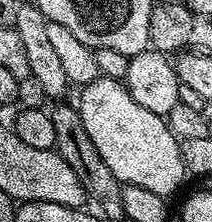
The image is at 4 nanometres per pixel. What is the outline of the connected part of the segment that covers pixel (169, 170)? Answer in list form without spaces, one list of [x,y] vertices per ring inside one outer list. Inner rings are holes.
[[[105,76],[83,85],[79,92],[78,109],[82,124],[111,173],[122,185],[143,186],[146,190],[154,190],[154,194],[159,196],[171,197],[171,192],[186,180],[186,173],[180,140],[172,133],[167,119],[138,106],[138,102],[130,98],[127,84]]]

